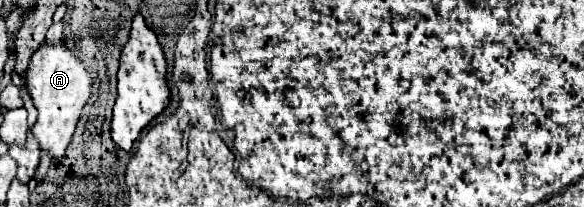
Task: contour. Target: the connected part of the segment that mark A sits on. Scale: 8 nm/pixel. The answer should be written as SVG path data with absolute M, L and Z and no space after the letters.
M64 42L42 44L34 52L26 70L26 88L34 100L34 106L38 108L38 120L32 126L32 132L38 138L42 152L48 152L50 156L62 156L92 92L92 74L88 72L88 66L74 56Z

